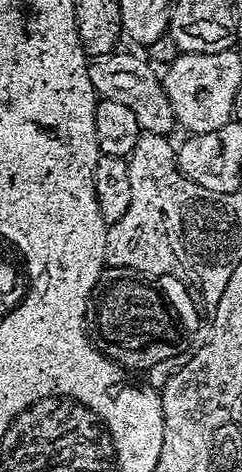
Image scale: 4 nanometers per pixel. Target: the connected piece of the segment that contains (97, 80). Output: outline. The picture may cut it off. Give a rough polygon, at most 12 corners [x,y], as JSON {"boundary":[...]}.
{"boundary":[[116,50],[90,61],[96,97],[170,137],[175,111],[156,69]]}

